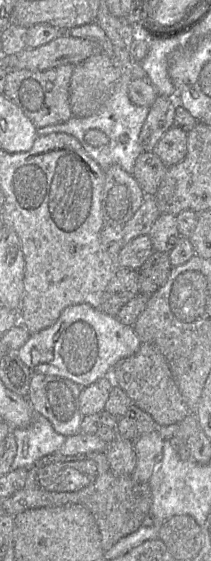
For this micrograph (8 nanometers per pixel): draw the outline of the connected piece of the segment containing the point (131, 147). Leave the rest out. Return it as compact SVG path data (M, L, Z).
M122 73L114 92L109 99L92 115L87 117L72 116L64 123L37 128L37 135L66 133L74 136L83 146L87 154L94 159L103 170L113 164L120 165L129 174L133 173L135 161L143 152L139 144L139 134L149 113L150 107L138 106L128 96L131 82L130 73Z

